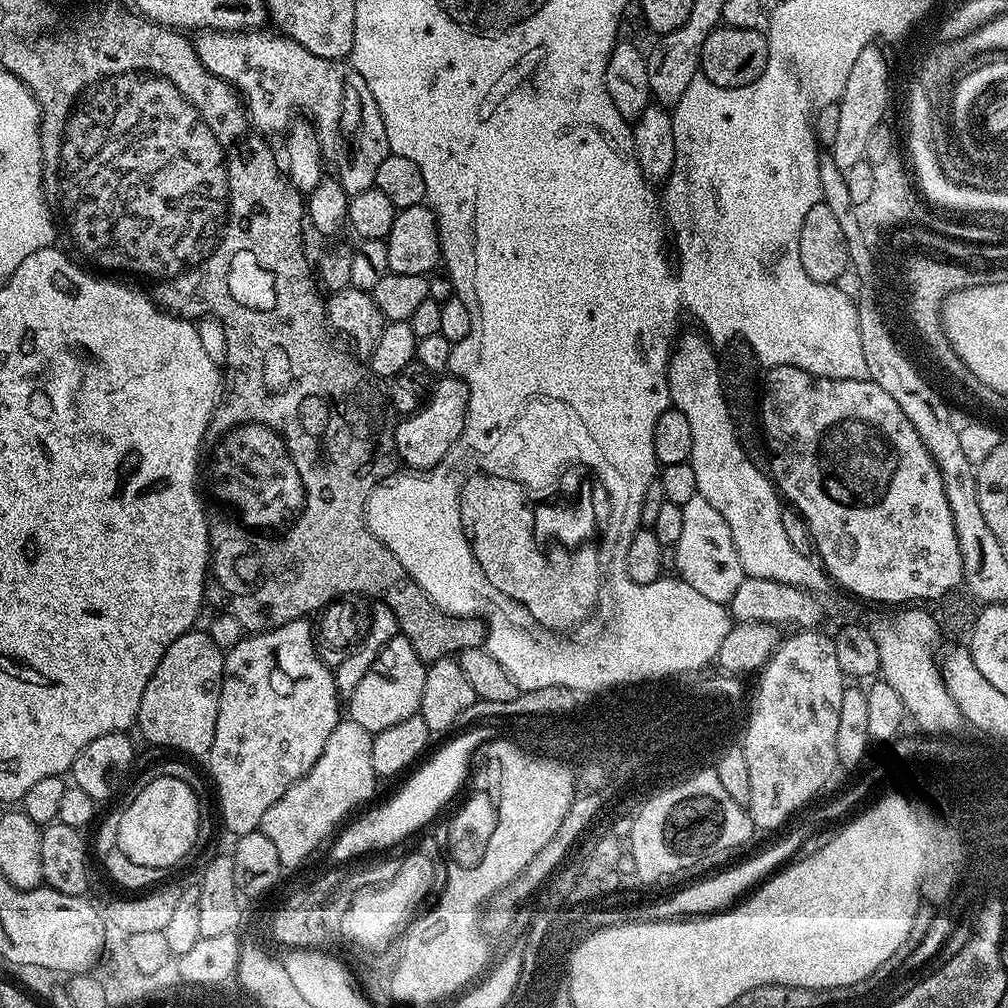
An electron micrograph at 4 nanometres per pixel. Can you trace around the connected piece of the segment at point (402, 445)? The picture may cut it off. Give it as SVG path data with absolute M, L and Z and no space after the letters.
M453 374L431 385L428 405L417 410L413 416L402 419L396 425L396 455L409 464L412 470L432 470L439 465L448 441L464 434L464 423L468 417L468 386L463 379Z

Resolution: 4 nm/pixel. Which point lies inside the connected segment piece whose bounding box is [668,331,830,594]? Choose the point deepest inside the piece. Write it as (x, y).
(765, 550)

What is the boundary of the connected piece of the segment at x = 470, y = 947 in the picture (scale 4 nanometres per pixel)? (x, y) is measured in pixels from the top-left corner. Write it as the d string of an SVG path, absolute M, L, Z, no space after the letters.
M508 738L489 739L482 749L483 755L480 769L477 772L475 769L470 780L472 793L468 801L457 810L452 825L447 825L450 840L442 840L448 851L448 881L444 884L444 893L425 916L417 915L403 932L406 940L401 958L403 964L400 965L400 975L390 983L392 996L400 1004L447 1001L467 989L489 967L493 956L481 928L481 913L485 905L496 892L514 882L526 870L527 863L546 846L548 836L562 825L572 801L578 796L572 772L560 760L547 760L547 755L533 754Z

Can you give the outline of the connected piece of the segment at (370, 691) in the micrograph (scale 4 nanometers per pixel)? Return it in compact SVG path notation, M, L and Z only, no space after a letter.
M402 635L390 638L376 653L370 670L366 670L358 690L346 700L347 719L358 722L367 732L378 733L406 722L406 718L417 715L422 702L422 690L426 682L426 664L418 658L414 646Z

